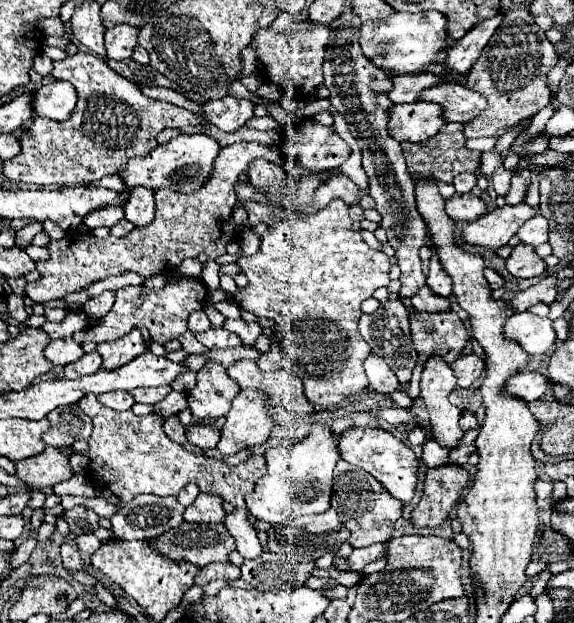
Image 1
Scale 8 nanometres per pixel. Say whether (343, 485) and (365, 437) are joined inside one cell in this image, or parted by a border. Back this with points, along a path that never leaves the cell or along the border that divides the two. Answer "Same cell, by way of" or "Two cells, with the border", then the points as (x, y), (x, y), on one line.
Two cells, with the border (342, 458), (345, 461), (348, 461), (349, 463), (352, 463), (354, 466), (357, 467)

